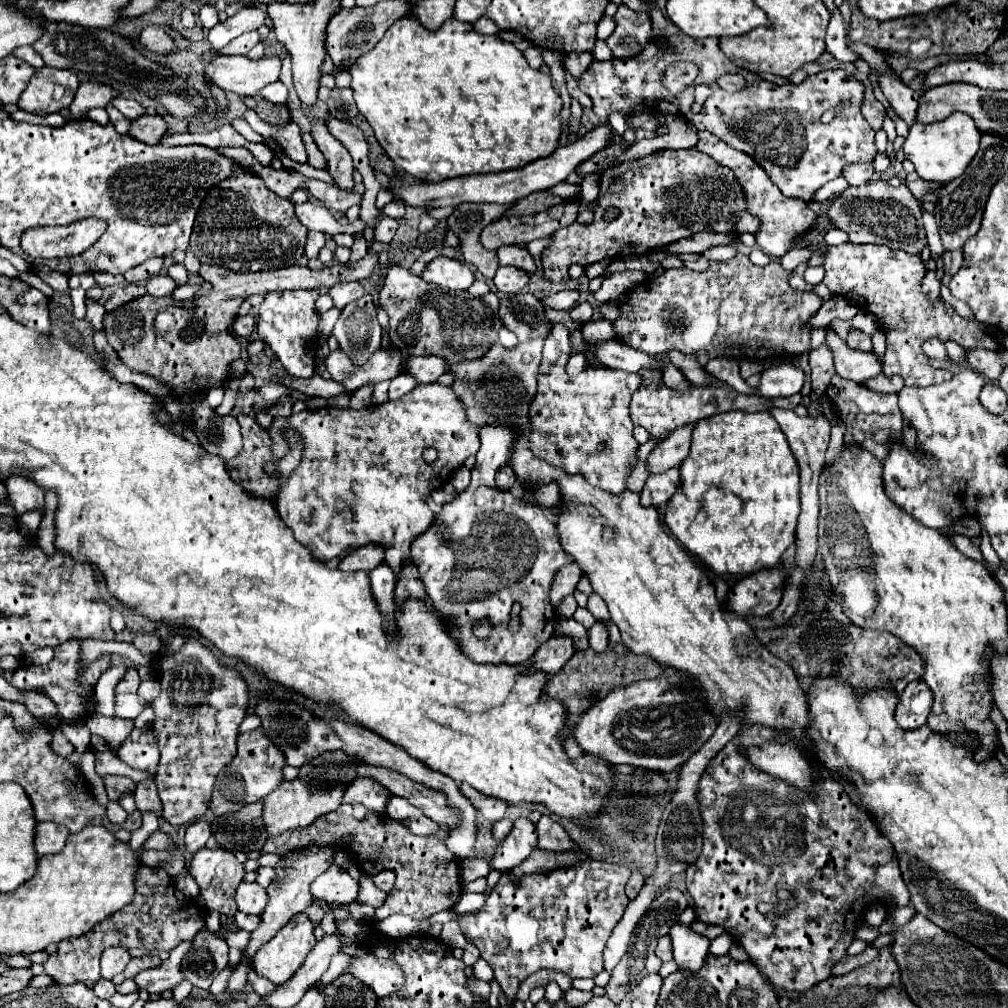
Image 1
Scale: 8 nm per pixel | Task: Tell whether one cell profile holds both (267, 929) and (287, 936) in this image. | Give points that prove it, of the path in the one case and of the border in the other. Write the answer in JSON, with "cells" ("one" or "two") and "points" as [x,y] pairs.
{"cells":"two","points":[[254,972],[255,954],[265,944],[268,944],[269,940],[272,940],[275,934],[287,922],[290,922],[295,914],[305,911]]}

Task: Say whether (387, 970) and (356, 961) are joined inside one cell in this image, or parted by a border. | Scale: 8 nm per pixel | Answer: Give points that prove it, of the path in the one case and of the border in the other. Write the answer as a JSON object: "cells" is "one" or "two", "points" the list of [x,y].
{"cells":"one","points":[[371,972]]}

